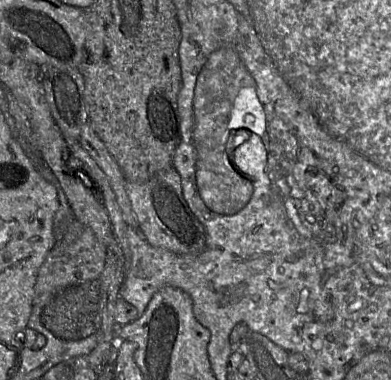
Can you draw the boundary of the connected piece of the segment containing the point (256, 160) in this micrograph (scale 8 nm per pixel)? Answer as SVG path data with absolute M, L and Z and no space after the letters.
M250 134L249 139L233 153L234 164L245 176L262 175L267 168L267 159L263 140L256 134Z

